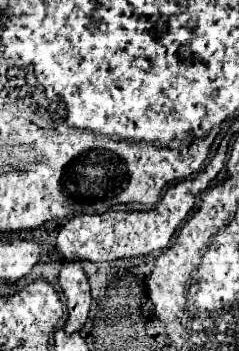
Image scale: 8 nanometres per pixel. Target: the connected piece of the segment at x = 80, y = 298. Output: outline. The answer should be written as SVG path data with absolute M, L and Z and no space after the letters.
M66 263L60 271L58 283L66 295L68 303L68 321L64 331L66 333L80 333L84 329L88 307L90 307L90 285L80 267L80 263Z

